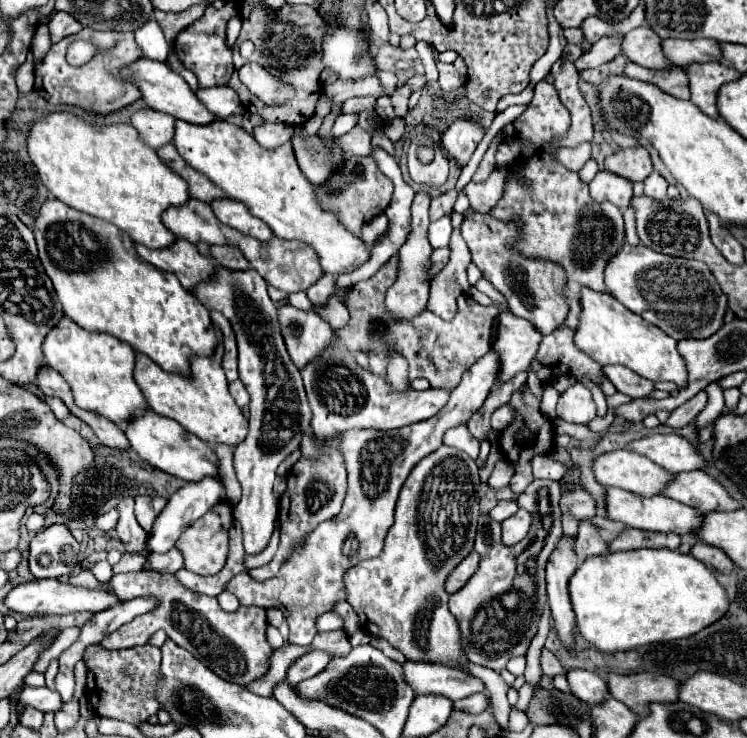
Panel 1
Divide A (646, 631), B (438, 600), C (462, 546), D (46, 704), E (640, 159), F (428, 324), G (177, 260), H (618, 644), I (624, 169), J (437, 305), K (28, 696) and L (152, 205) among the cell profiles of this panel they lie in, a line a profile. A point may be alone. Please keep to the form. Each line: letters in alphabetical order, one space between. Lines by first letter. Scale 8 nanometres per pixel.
A H
B C
D K
E I
F
G
J
L

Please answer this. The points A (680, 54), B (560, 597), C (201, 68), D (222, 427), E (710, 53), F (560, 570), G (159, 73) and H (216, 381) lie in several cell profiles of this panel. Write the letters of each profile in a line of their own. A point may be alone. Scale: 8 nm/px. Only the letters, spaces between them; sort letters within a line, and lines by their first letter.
A E
B F
C
D H
G

